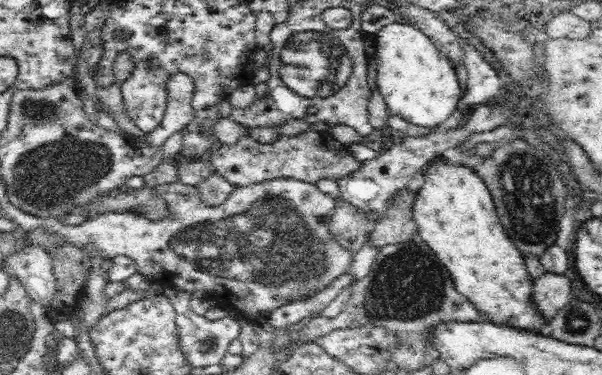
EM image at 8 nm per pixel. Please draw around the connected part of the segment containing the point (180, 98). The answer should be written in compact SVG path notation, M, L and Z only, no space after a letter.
M177 72L169 76L166 88L167 103L163 119L151 133L145 135L150 146L162 146L174 132L178 132L192 120L192 84L189 74Z

